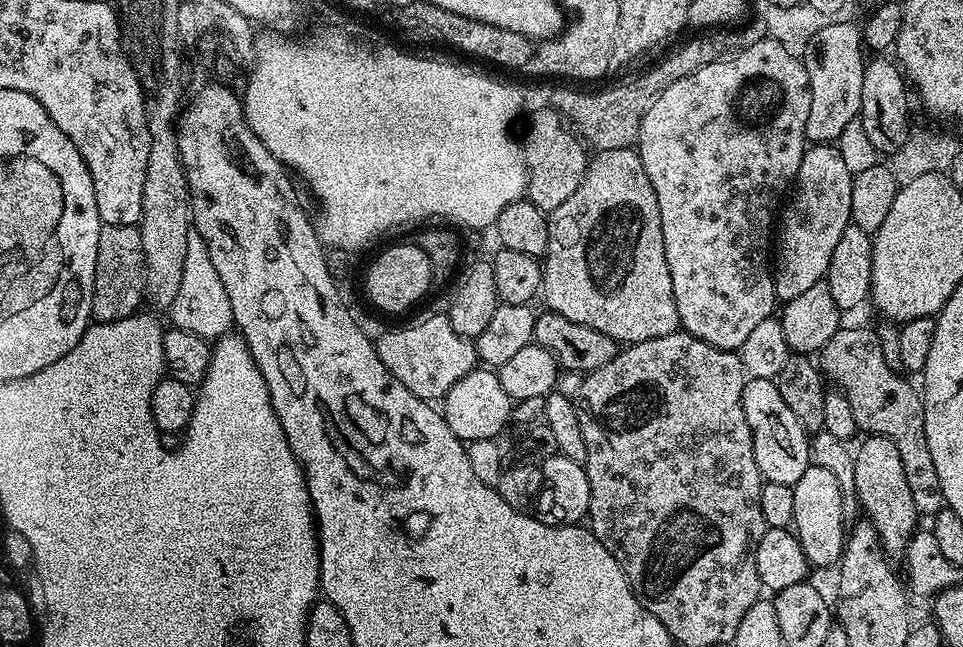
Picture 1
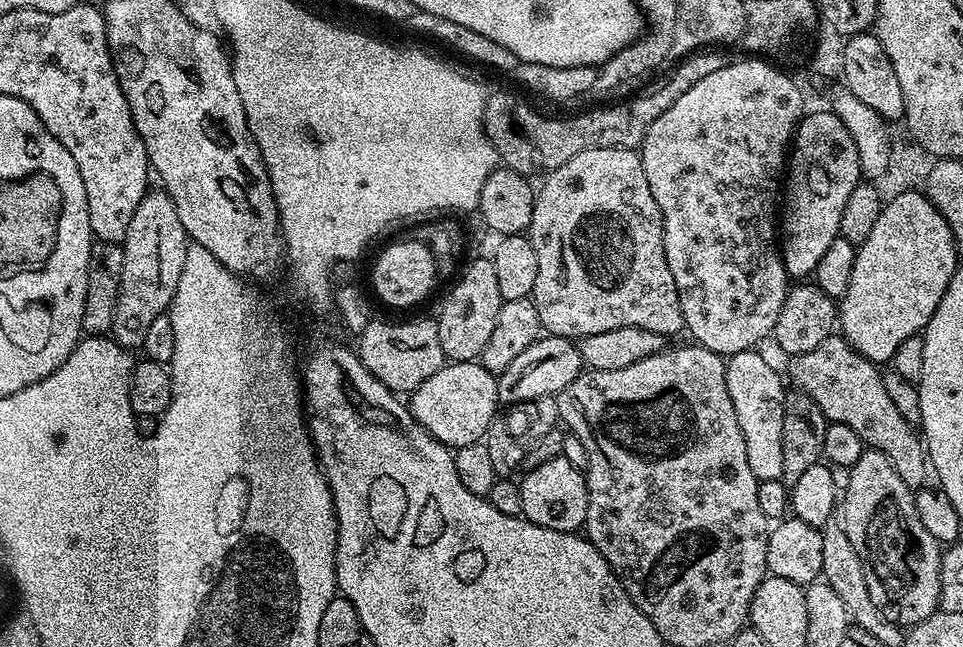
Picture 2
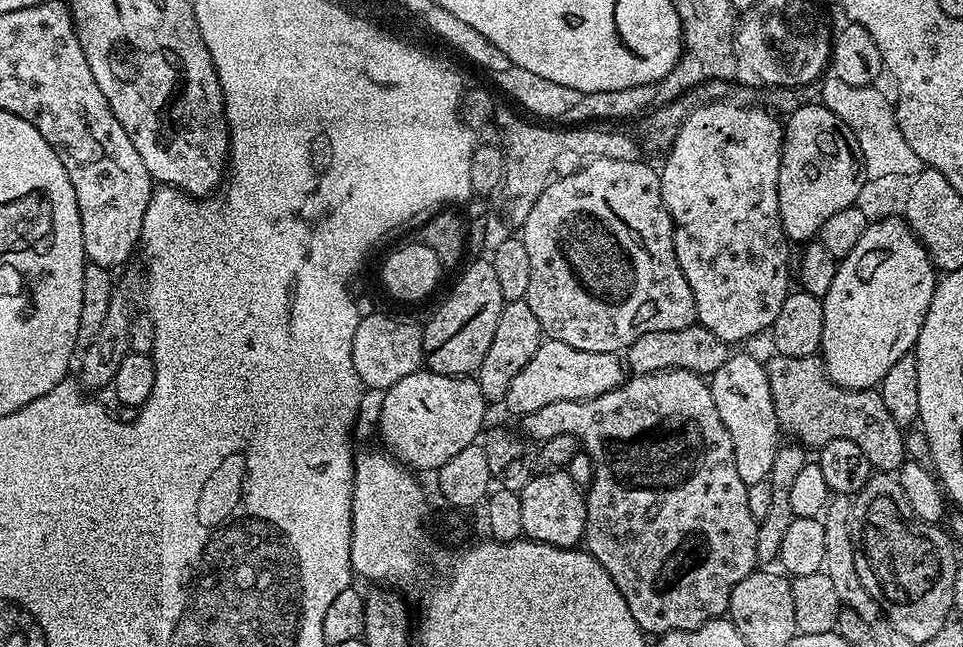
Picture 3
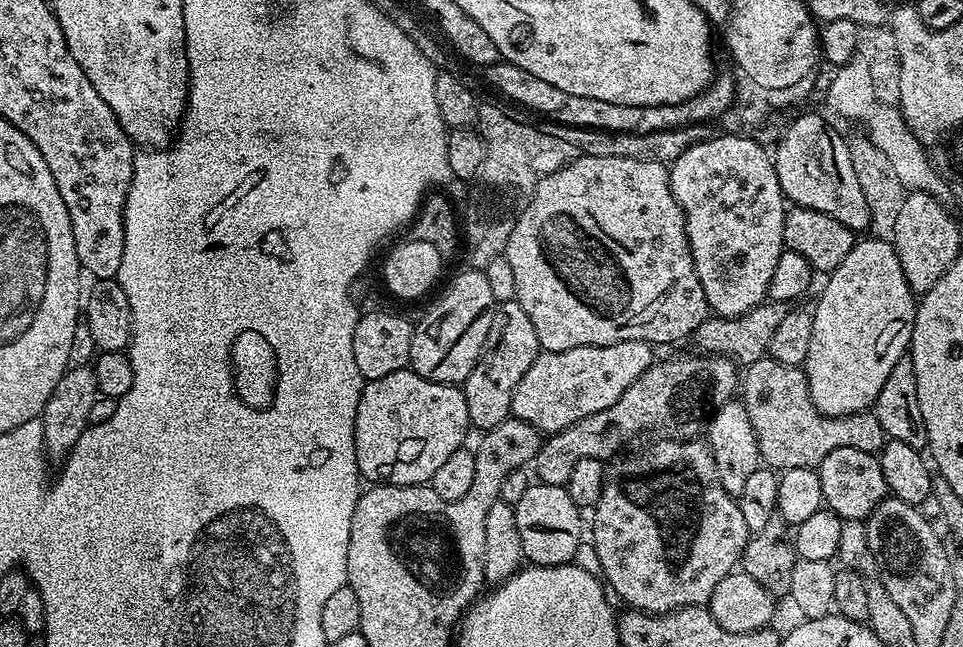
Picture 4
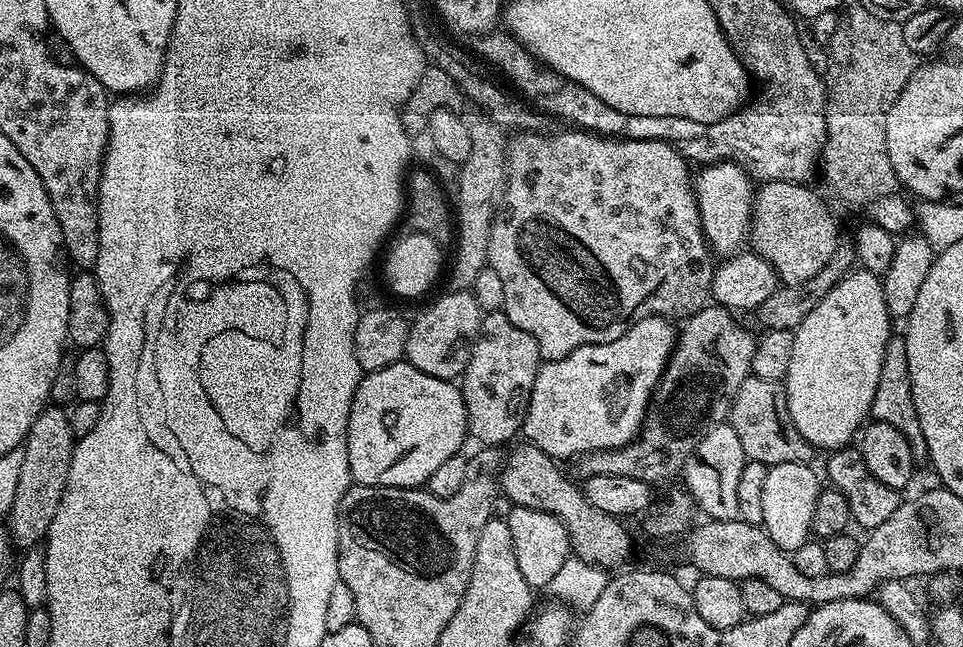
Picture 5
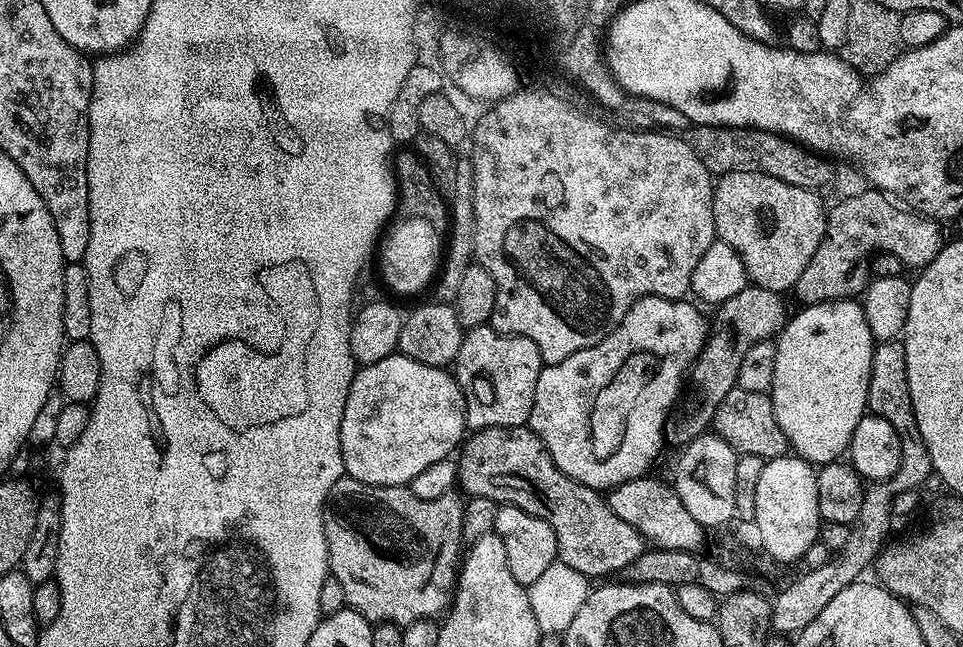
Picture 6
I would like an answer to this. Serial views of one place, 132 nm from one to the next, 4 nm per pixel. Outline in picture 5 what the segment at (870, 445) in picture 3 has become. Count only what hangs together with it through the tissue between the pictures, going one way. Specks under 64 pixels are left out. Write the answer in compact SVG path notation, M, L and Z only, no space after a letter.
M748 375L742 382L738 394L732 398L730 423L734 434L738 434L738 442L742 442L745 461L753 460L769 466L782 462L803 464L811 461L810 458L814 455L812 445L806 442L806 438L802 438L802 434L798 434L790 418L781 381Z

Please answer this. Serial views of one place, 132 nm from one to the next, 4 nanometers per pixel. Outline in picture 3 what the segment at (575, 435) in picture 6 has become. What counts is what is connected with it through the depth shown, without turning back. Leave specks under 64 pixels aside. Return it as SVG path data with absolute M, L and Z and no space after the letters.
M545 339L534 358L530 358L514 377L514 382L510 382L510 390L504 395L502 404L516 418L523 418L528 412L546 406L546 402L592 400L598 394L606 394L606 390L614 390L625 379L626 368L617 353L574 350L574 346L566 346L566 342Z

